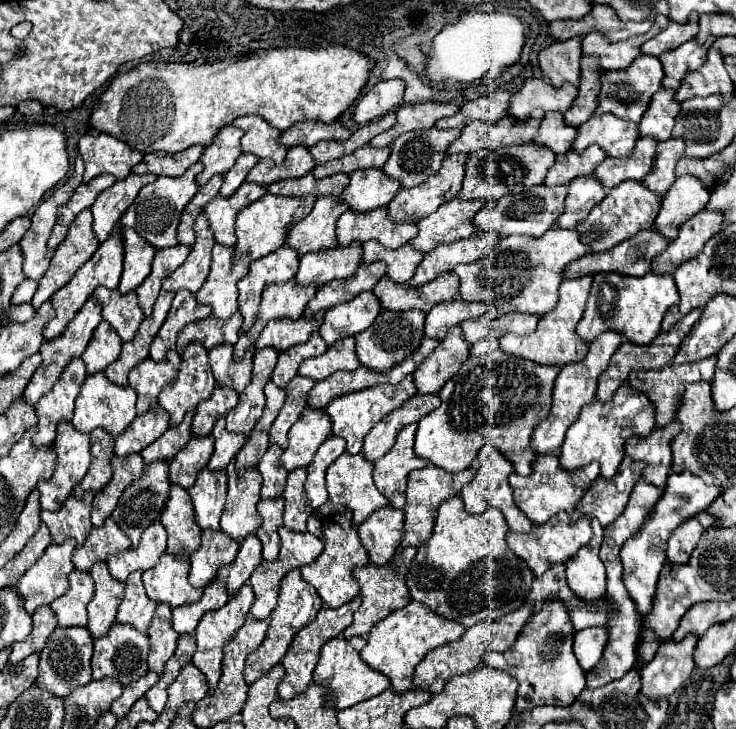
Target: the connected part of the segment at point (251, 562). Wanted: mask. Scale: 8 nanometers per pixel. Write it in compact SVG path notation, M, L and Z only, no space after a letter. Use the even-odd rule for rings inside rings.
M250 534L242 542L236 560L230 566L224 566L218 570L218 578L226 582L230 594L236 594L240 586L248 582L248 578L252 576L252 572L260 562L262 562L262 544L256 538L256 534Z

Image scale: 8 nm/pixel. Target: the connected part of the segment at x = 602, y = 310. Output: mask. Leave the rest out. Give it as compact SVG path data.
M600 272L594 276L594 284L582 320L578 324L578 336L590 344L598 334L606 330L616 330L634 344L650 344L660 332L666 310L678 302L680 294L676 290L672 274L648 272L642 278L622 278L622 274L616 272Z

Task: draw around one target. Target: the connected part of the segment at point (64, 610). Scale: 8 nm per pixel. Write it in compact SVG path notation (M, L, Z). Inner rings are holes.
M74 570L70 574L70 590L54 600L50 608L58 616L58 626L86 626L86 606L94 596L94 580L90 572Z

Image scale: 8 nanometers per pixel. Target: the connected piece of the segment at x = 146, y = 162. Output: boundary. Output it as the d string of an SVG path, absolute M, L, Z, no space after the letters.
M190 146L176 154L152 152L144 154L144 160L132 168L134 174L158 174L158 176L182 176L188 166L200 160L204 146Z

